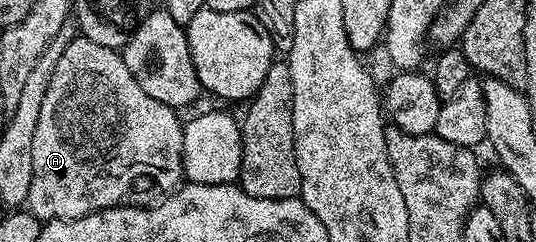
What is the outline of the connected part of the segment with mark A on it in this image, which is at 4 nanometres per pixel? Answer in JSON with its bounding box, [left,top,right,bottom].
[25,36,184,224]

